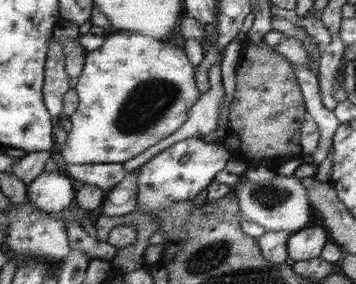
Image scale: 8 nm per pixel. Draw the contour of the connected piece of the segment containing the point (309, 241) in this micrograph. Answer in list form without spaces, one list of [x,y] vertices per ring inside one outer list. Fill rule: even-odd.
[[[320,227],[302,228],[292,232],[286,238],[288,260],[302,262],[319,257],[322,247],[329,240],[328,233]]]

